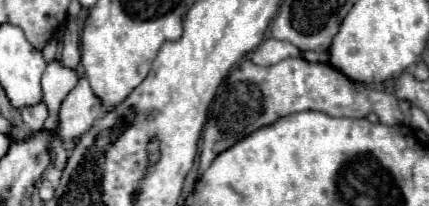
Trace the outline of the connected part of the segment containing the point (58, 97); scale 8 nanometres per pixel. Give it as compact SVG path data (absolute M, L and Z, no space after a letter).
M58 61L48 63L44 77L42 77L42 91L44 91L44 101L46 107L50 109L50 117L46 119L44 127L54 131L56 129L56 119L58 119L58 105L64 101L66 93L74 89L78 81L78 75L74 69L62 67Z

